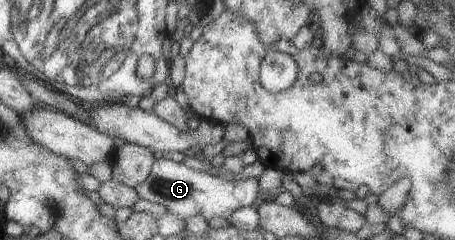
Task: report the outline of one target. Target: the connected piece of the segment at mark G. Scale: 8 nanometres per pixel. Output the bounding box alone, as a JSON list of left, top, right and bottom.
[134,157,259,222]

